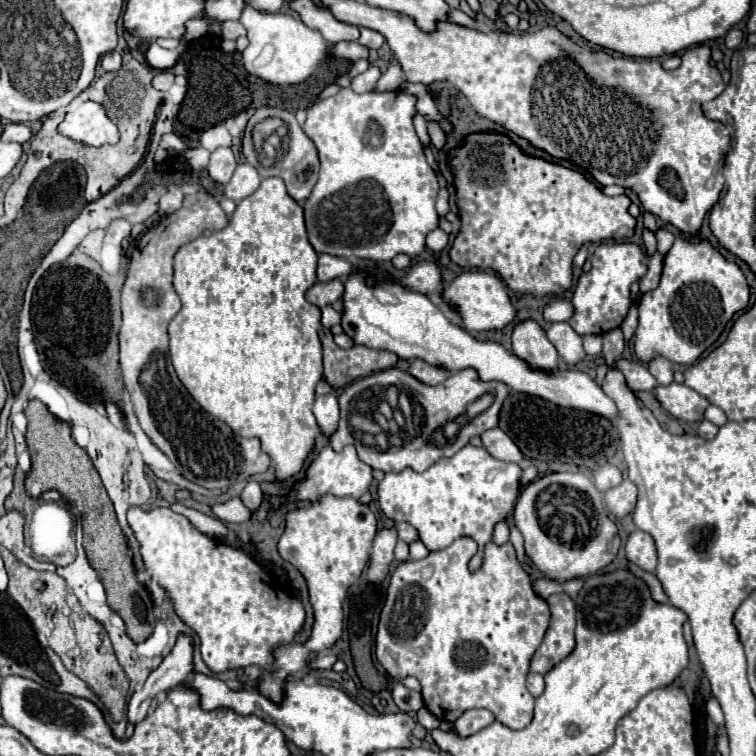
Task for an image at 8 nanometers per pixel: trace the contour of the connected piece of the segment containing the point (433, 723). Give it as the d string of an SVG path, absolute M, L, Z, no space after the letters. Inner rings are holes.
M419 708L419 710L417 710L417 722L419 722L423 728L427 728L429 732L435 730L435 728L439 728L439 724L441 724L441 720L435 718L427 708Z

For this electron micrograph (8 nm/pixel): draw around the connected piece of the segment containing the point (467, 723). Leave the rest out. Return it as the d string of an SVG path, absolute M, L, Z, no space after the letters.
M467 710L455 720L455 730L461 736L471 736L471 734L479 732L481 728L493 724L493 720L495 720L495 716L489 710Z

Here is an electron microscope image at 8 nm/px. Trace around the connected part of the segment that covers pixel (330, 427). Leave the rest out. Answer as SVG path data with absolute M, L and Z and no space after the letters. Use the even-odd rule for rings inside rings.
M335 392L325 394L325 396L317 396L315 406L313 406L313 414L317 418L321 432L325 436L331 436L337 428L337 422L339 422L339 404L337 404Z

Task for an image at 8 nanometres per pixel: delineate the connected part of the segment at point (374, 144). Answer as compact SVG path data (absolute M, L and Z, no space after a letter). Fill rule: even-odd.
M343 88L335 96L321 100L307 110L303 132L317 146L321 170L319 182L303 208L309 242L319 254L325 252L345 260L367 258L385 262L401 252L417 256L425 250L425 236L439 226L439 216L435 212L439 182L423 156L411 120L413 114L415 100L401 90L357 94L351 88Z

